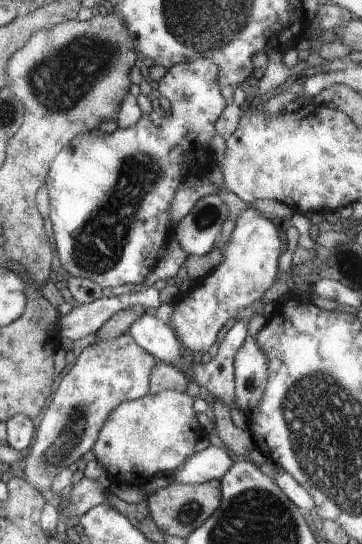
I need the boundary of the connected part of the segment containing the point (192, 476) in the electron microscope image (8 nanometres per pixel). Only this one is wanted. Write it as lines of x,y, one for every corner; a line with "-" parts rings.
210,445
201,452
195,451
182,468
173,473
173,480
180,484
200,484
212,479
221,479
234,461
222,448

